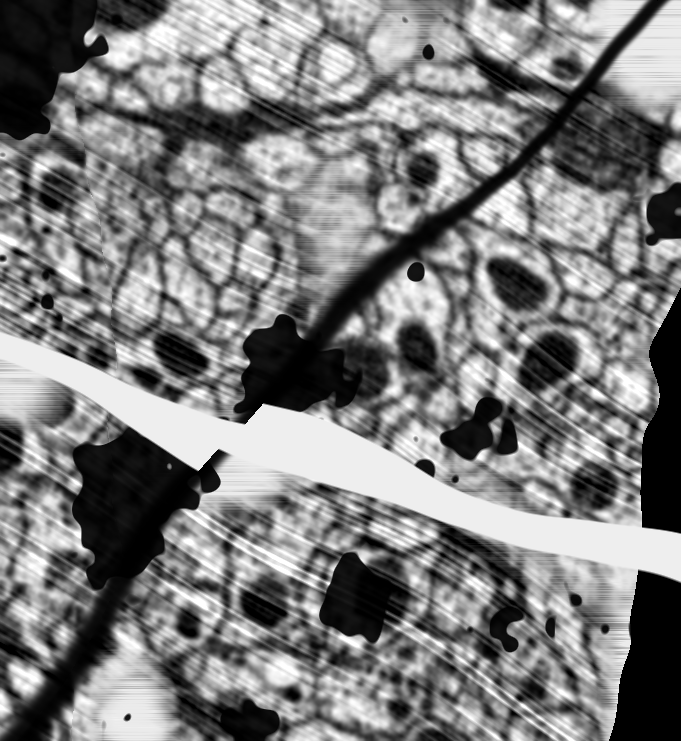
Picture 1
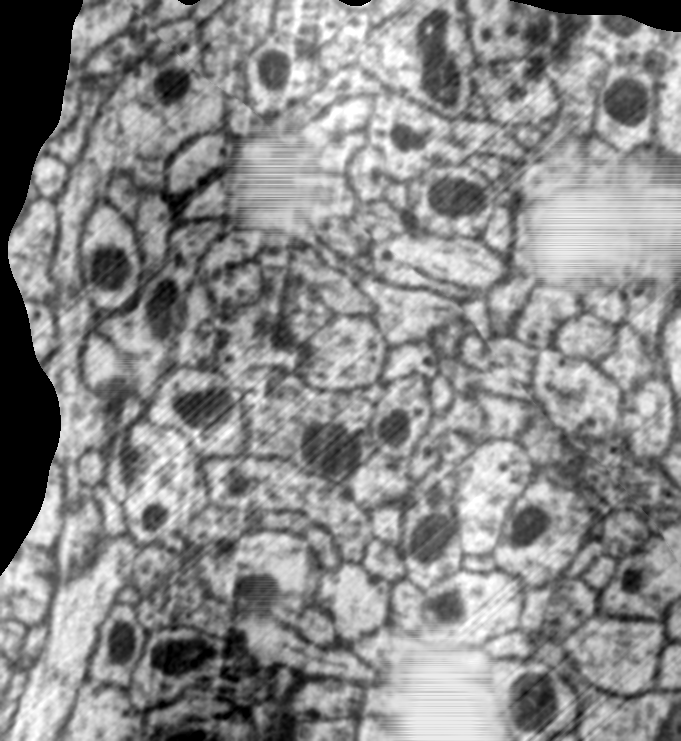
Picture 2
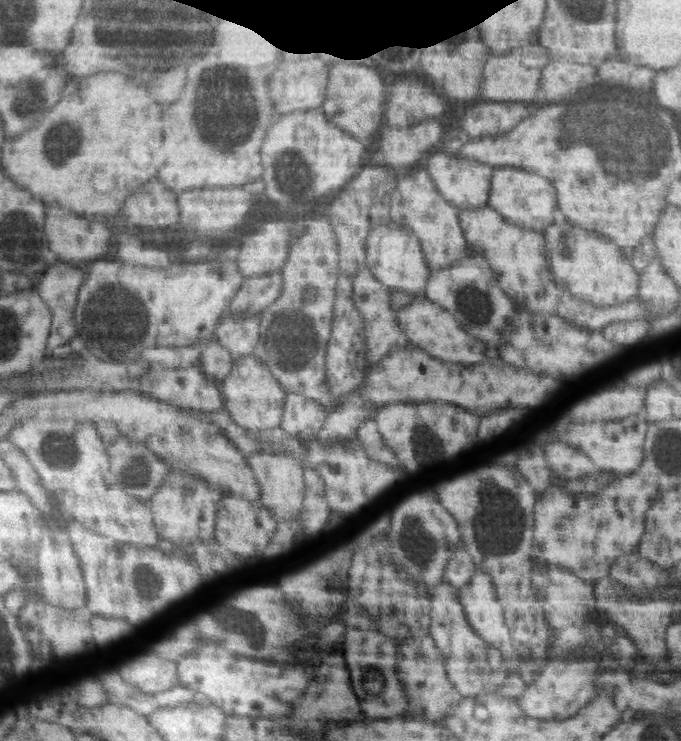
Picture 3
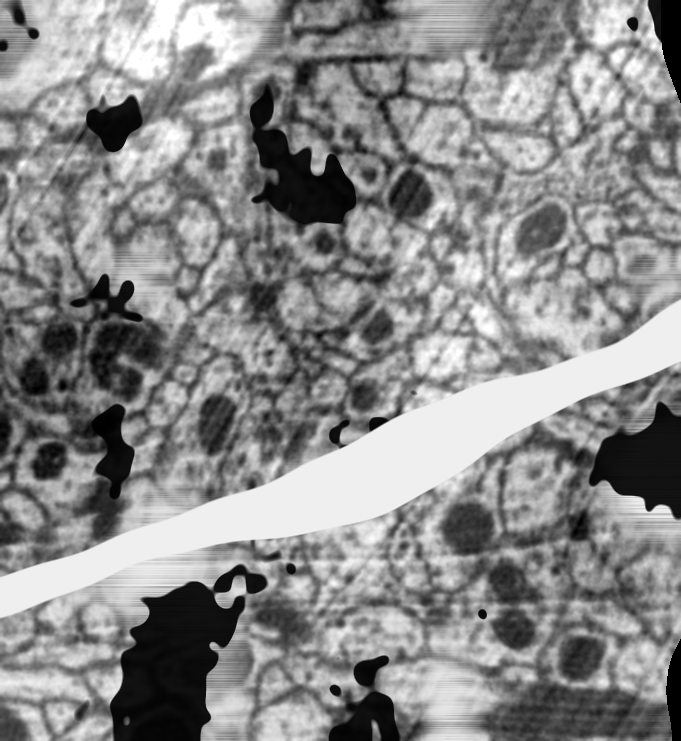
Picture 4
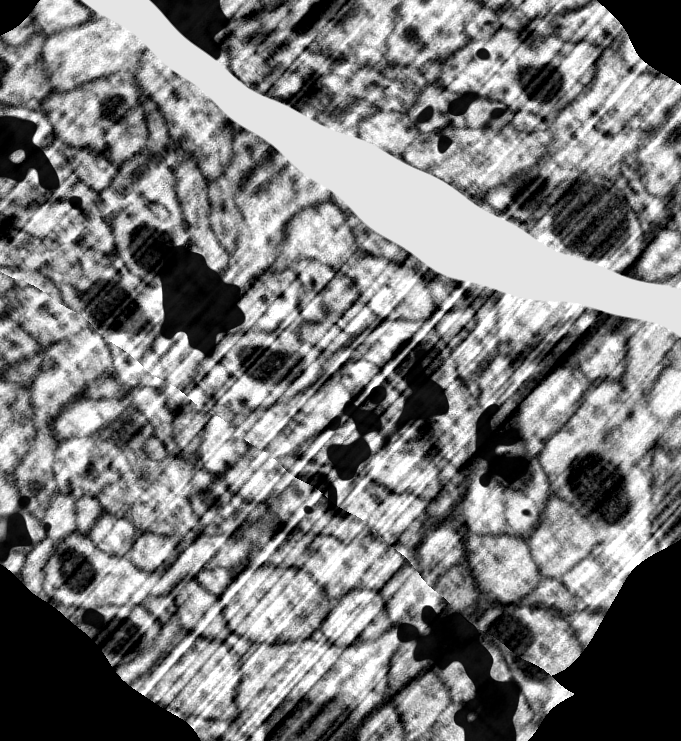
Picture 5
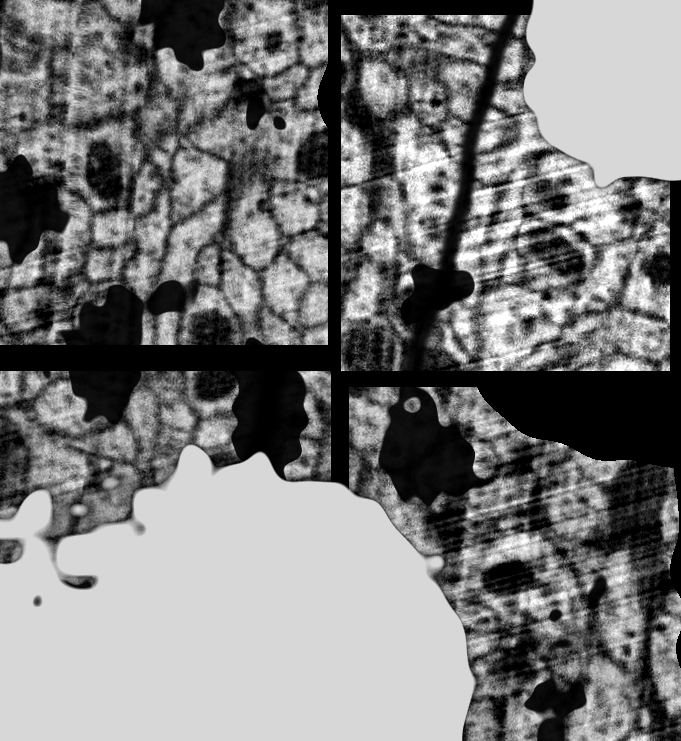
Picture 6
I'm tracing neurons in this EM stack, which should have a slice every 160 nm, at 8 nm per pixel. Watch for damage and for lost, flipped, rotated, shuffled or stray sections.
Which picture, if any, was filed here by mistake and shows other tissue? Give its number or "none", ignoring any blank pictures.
none

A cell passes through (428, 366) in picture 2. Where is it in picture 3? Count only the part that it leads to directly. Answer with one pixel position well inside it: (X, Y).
(243, 527)

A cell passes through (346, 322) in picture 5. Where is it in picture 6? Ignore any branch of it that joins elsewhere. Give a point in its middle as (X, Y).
(502, 97)

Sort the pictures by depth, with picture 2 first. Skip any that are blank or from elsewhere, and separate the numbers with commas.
2, 1, 4, 6, 3, 5

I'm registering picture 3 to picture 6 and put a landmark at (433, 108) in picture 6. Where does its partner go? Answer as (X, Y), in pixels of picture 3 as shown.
(273, 282)

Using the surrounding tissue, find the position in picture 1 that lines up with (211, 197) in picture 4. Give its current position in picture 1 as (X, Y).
(283, 238)

